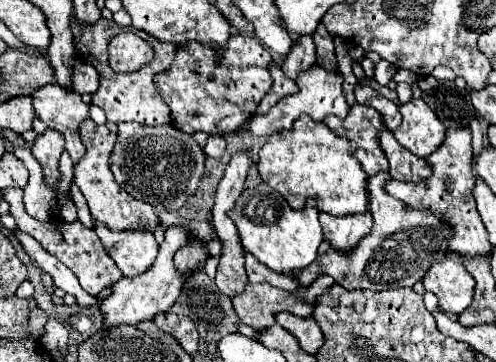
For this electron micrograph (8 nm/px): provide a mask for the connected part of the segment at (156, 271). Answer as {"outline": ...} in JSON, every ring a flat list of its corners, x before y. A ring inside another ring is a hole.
{"outline":[[169,226,165,232,165,240,159,244,159,254,149,270,145,270,139,276,133,278,121,278,113,284,113,294,101,300,101,312,105,316,105,326,119,326,119,324,131,324,151,320,155,314,167,312,173,302,177,300,181,286,185,282,185,276,177,270,173,256,179,248,189,244,189,238,193,238,193,232,187,226]]}

